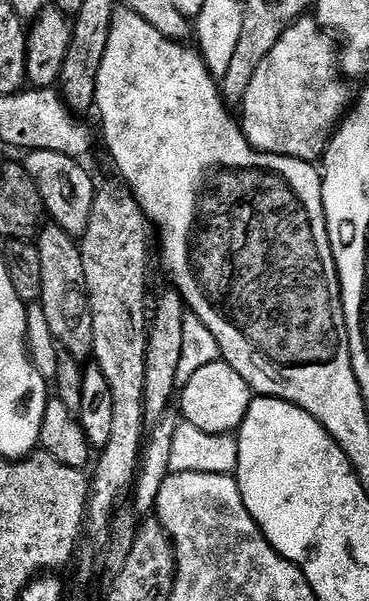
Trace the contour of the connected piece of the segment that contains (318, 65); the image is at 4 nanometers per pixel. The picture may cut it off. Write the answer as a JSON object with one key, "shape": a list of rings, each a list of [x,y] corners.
{"shape":[[[317,18],[295,19],[280,41],[272,45],[272,53],[260,61],[260,69],[248,85],[244,110],[271,119],[282,138],[281,150],[294,159],[314,161],[317,155],[325,156],[336,128],[351,110],[351,84],[342,74],[340,51],[333,42],[320,30]]]}

